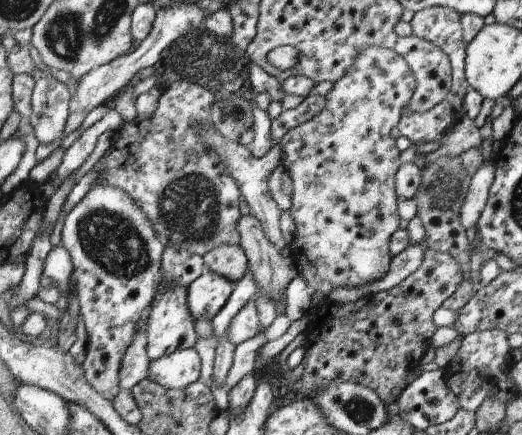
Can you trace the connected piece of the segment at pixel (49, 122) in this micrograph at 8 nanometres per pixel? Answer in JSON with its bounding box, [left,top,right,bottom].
[28,69,71,144]

